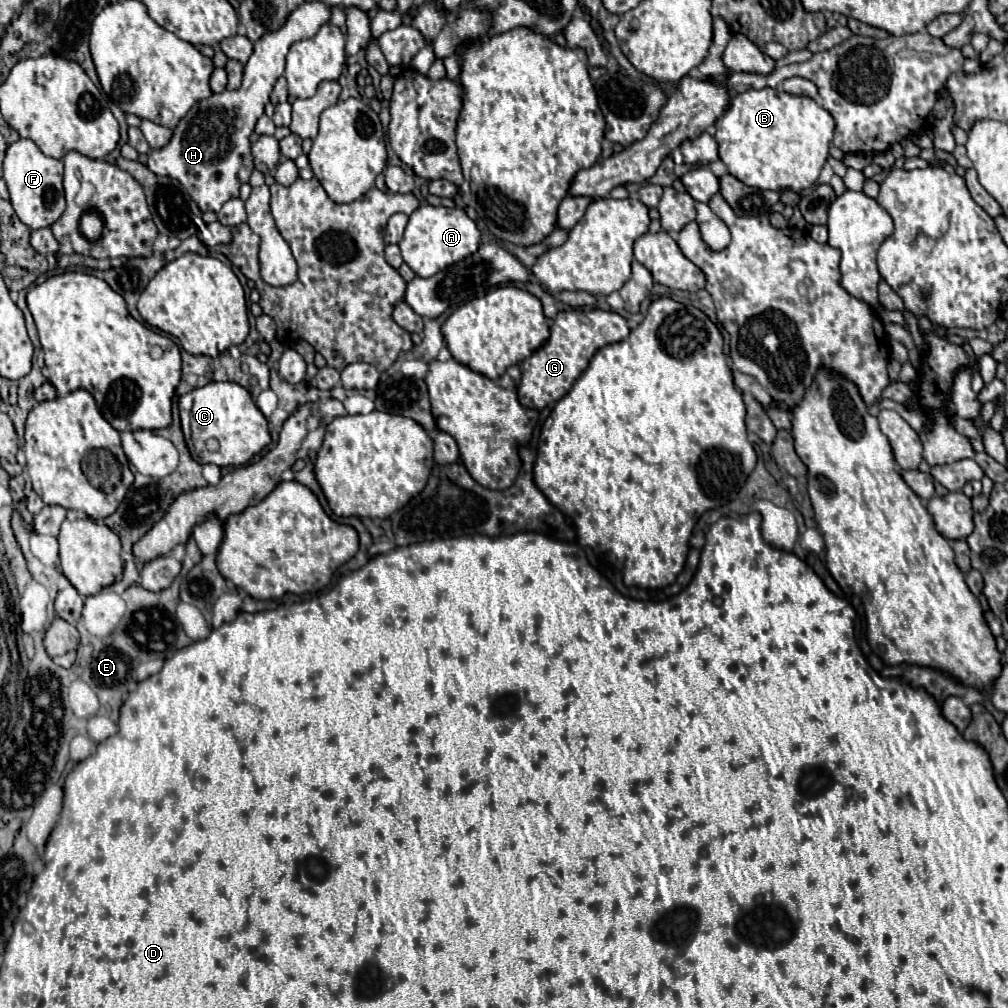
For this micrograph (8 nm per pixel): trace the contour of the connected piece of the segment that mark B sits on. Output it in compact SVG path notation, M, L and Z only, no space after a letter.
M762 88L732 98L728 112L716 120L714 138L720 146L720 160L746 186L800 192L816 184L828 158L832 136L834 120L818 102L806 96Z

